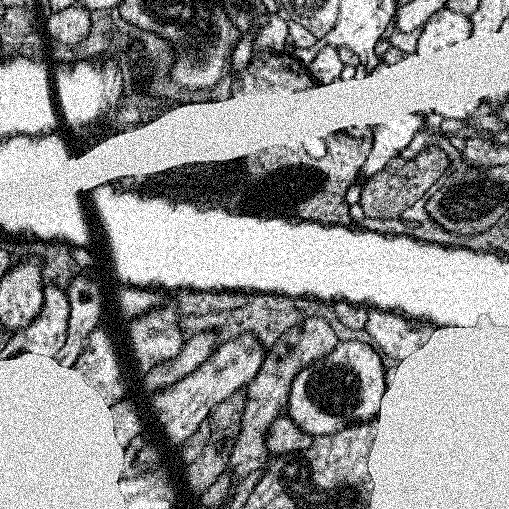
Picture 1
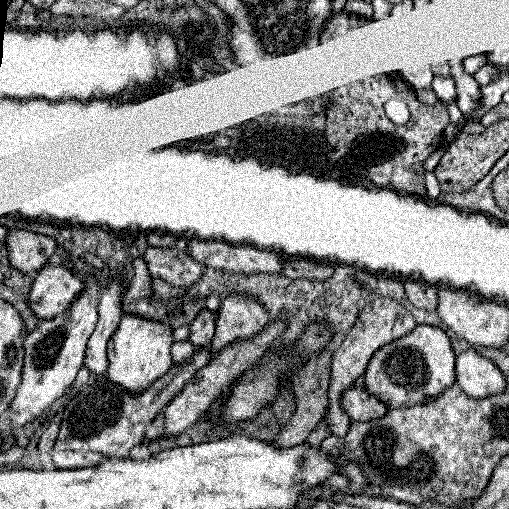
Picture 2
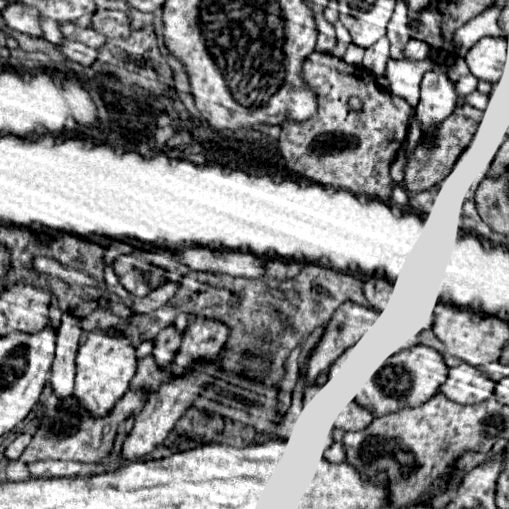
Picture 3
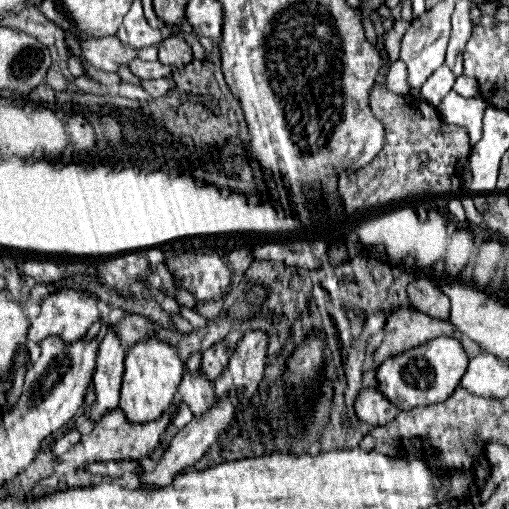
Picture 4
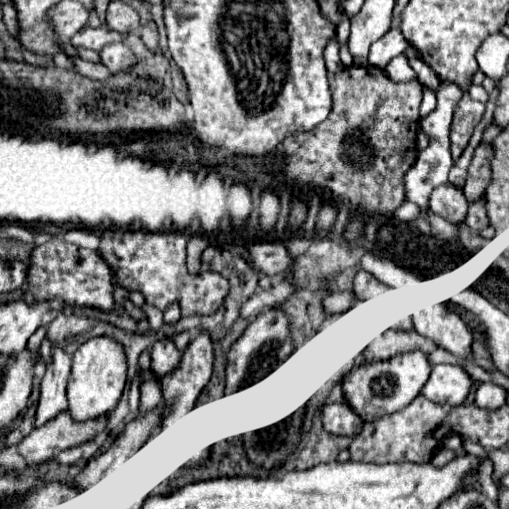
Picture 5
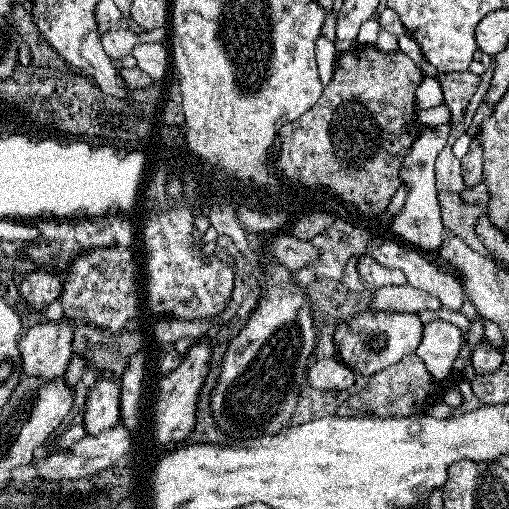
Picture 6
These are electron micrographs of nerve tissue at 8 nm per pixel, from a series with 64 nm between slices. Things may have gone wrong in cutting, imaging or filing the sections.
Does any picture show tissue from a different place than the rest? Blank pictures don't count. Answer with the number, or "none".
none

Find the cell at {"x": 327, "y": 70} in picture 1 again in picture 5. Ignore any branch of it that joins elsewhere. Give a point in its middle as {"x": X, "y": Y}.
{"x": 392, "y": 45}

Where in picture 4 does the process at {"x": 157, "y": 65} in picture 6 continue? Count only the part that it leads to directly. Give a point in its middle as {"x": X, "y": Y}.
{"x": 155, "y": 88}

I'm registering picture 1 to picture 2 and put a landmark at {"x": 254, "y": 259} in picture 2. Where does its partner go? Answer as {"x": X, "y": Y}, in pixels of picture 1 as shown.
{"x": 163, "y": 301}

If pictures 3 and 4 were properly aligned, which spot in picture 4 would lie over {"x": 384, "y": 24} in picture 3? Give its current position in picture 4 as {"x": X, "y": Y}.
{"x": 443, "y": 56}

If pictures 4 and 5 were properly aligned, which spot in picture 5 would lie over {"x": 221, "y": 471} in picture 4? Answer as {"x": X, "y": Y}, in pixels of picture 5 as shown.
{"x": 191, "y": 486}

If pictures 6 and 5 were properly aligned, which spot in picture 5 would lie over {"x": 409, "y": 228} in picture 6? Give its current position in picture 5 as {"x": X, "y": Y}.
{"x": 404, "y": 249}

